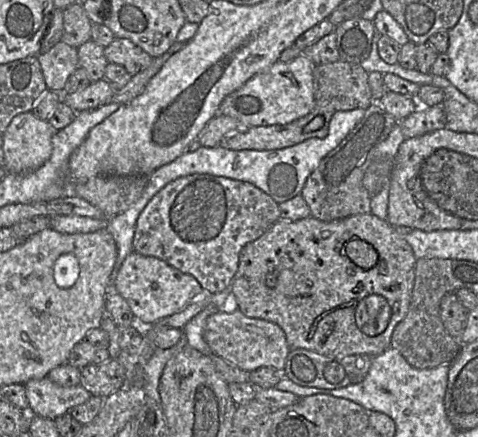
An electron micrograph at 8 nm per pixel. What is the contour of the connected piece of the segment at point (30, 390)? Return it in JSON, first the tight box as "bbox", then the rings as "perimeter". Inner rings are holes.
{"bbox":[24,376,91,420],"perimeter":[[[48,376],[31,379],[24,387],[29,414],[52,420],[68,413],[72,407],[86,402],[91,397],[91,393],[81,384],[61,386],[51,381]]]}

